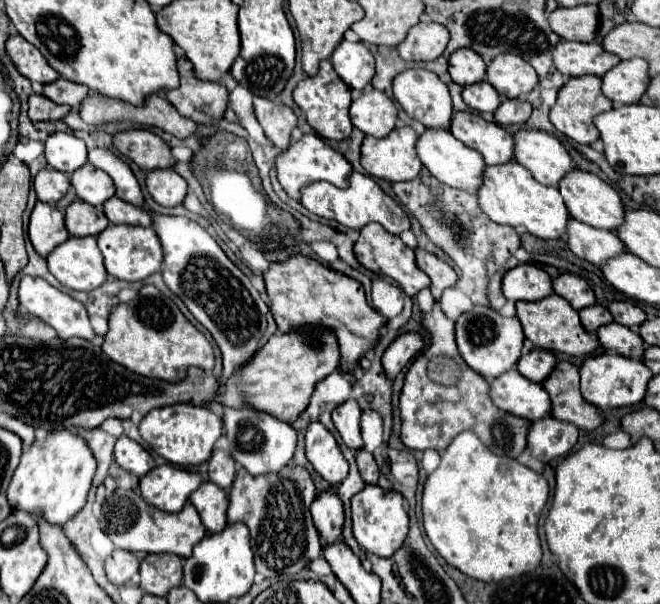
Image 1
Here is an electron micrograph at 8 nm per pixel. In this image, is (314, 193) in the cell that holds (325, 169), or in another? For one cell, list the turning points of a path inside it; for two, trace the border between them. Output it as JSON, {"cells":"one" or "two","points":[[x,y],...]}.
{"cells":"two","points":[[300,200],[301,188],[318,181],[326,181],[326,183],[331,183],[341,188],[348,187],[348,177],[352,170]]}

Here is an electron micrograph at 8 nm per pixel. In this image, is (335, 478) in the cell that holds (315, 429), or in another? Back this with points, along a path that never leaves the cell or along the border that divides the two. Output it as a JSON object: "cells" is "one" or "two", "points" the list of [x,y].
{"cells":"one","points":[[308,447],[336,470]]}

